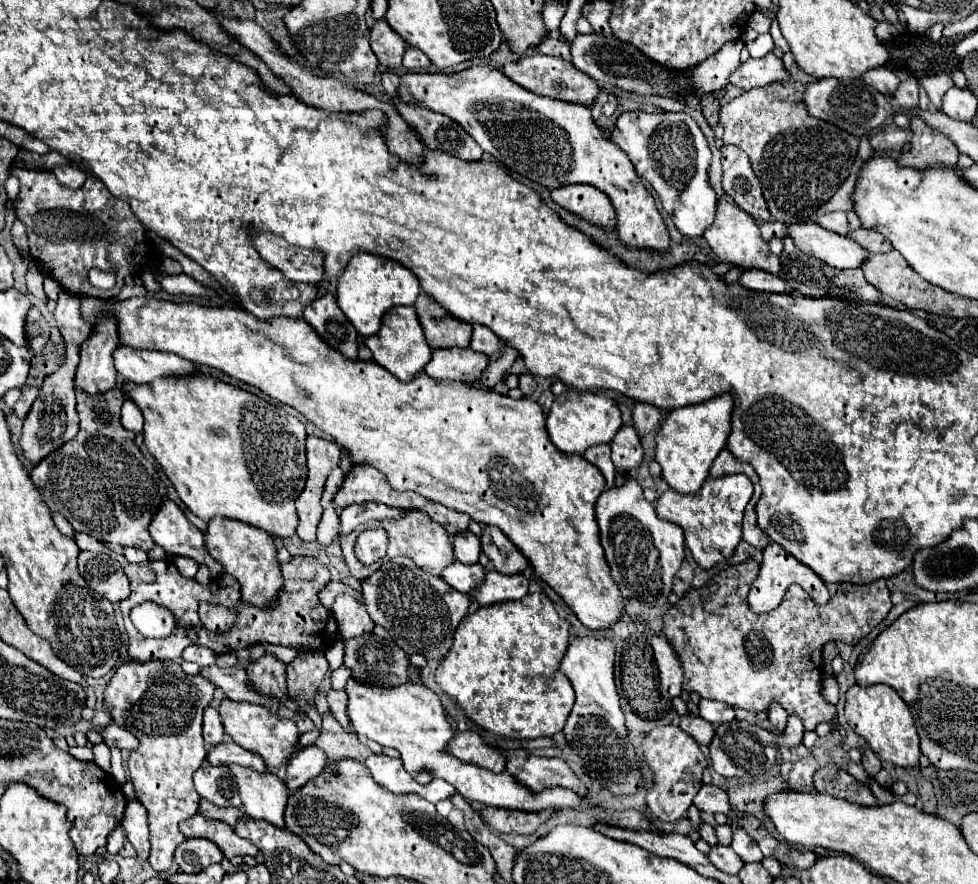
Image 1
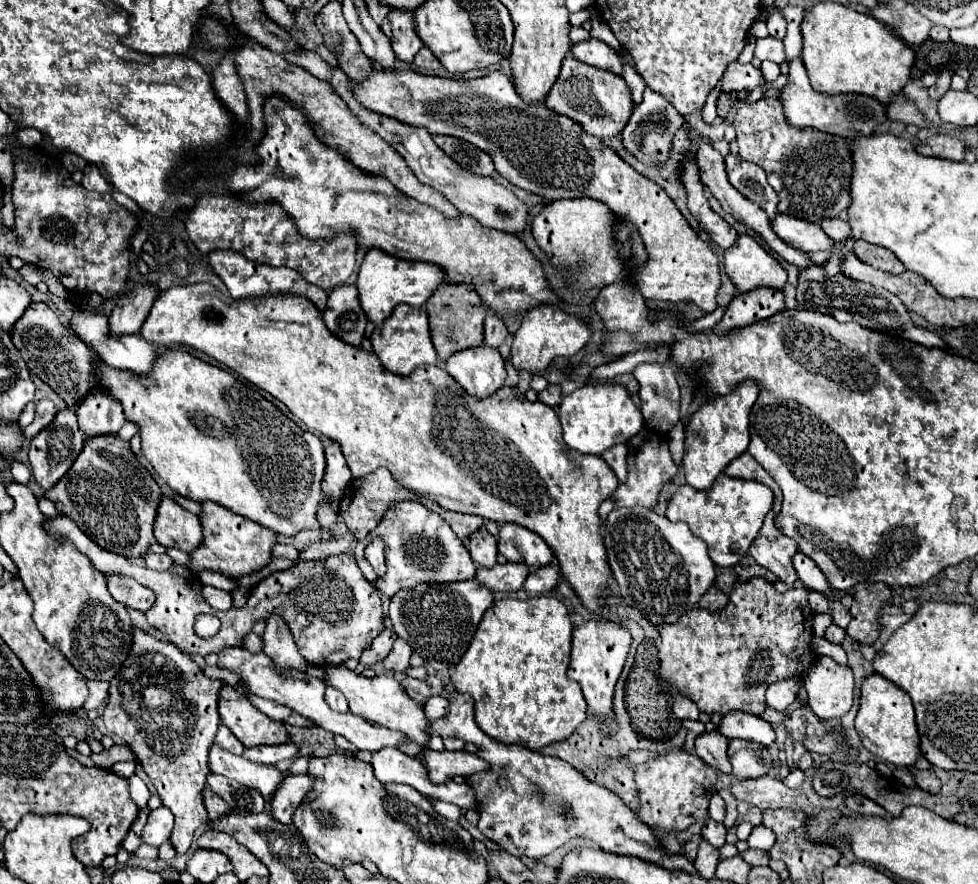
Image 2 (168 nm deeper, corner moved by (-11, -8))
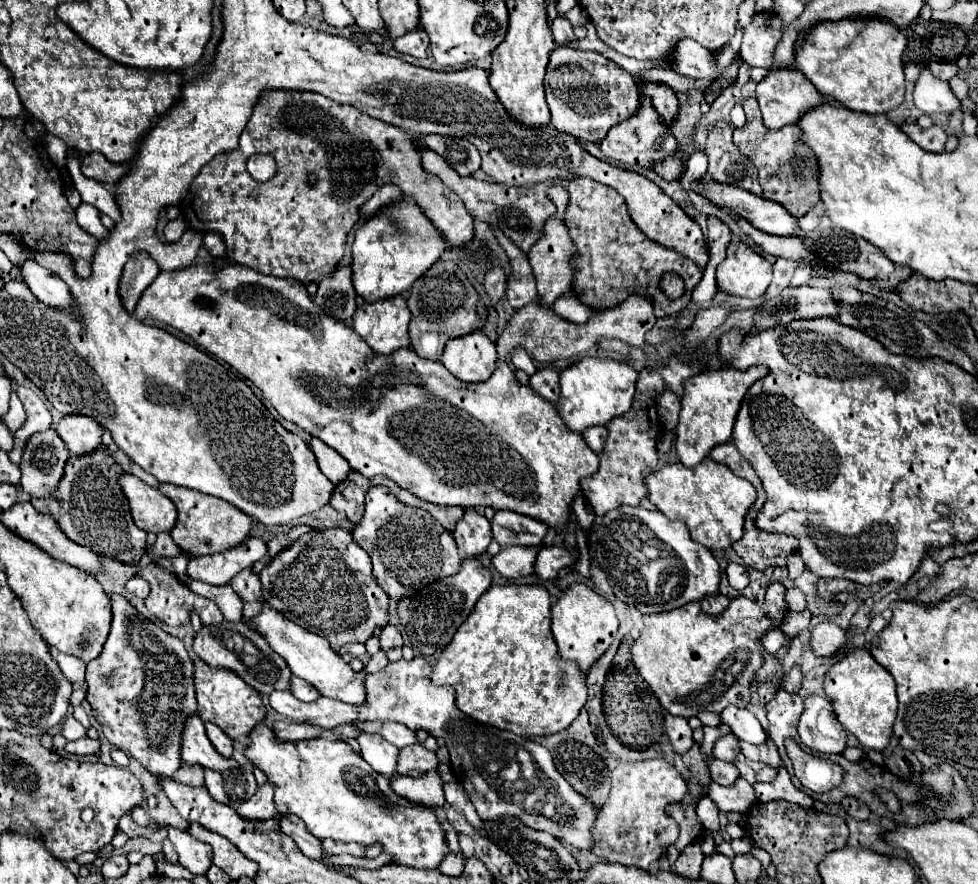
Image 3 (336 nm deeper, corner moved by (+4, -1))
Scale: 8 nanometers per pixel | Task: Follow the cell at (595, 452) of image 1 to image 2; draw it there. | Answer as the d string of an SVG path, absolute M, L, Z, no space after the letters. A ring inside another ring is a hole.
M625 444L623 446L613 446L611 450L603 452L601 458L611 466L615 476L623 484L627 480L627 462L625 462L625 458L627 458L627 446Z

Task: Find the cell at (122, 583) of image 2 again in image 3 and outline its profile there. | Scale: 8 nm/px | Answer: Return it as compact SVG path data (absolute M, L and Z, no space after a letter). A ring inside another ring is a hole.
M132 577L126 587L128 587L130 593L134 593L134 595L138 595L138 597L142 597L142 599L146 599L148 593L150 593L150 585L148 585L148 581L144 581L142 577Z

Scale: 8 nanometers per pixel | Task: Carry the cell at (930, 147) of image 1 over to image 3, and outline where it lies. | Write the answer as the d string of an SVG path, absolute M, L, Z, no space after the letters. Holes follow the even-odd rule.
M904 123L904 125L900 125L900 127L902 127L902 131L904 131L914 143L918 143L924 151L930 151L930 153L942 153L942 151L944 151L944 143L946 143L946 139L948 139L948 135L946 135L944 129L940 129L940 127L936 127L936 125L932 125L930 129L920 129L916 123L912 123L912 125Z

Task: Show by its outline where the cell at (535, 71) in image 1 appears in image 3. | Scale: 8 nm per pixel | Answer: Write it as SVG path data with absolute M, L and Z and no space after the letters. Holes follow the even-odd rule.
M556 47L550 53L544 89L552 113L550 123L580 143L600 143L614 125L630 119L640 109L640 89L636 77L596 51Z

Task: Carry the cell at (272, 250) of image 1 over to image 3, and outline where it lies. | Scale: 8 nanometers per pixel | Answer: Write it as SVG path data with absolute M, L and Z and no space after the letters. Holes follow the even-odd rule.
M266 91L258 105L254 107L252 119L240 137L238 151L216 155L194 179L190 189L190 209L196 221L190 227L198 231L216 231L226 243L228 257L240 265L248 265L260 273L274 277L294 277L308 285L322 275L332 273L346 247L348 231L360 219L360 207L382 187L384 183L394 183L404 195L414 197L422 211L442 229L444 237L452 245L470 245L474 239L474 223L466 211L462 199L448 189L440 177L430 175L422 167L420 137L388 125L380 119L372 119L352 105L340 105L318 93L302 91ZM268 153L278 163L278 173L266 183L258 183L246 171L246 161L250 155ZM308 173L316 173L316 185L308 185Z

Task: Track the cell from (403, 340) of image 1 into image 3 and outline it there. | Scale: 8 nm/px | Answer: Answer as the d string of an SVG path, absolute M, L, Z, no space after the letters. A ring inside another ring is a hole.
M402 295L376 303L362 303L352 319L354 319L352 329L378 355L390 355L400 347L410 347L408 343L410 311Z

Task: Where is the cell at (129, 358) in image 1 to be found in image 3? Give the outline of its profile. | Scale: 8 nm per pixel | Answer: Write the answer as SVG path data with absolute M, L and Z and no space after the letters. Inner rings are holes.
M28 257L24 263L20 263L20 273L30 287L30 291L42 299L42 303L52 307L70 309L72 307L72 295L68 295L66 283L54 275L50 269L38 265L32 257Z

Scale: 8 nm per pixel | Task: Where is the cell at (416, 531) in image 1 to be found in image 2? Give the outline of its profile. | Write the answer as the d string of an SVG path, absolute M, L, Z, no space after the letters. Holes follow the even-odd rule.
M405 500L391 506L389 512L383 516L378 526L361 542L355 546L355 560L361 568L363 576L385 596L393 596L401 588L411 588L419 582L457 582L457 580L471 580L475 576L475 562L471 560L463 542L453 534L447 522L437 512L427 510L423 504ZM377 537L381 537L385 544L386 564L392 564L392 549L395 549L395 572L387 572L383 578L377 578L371 570L369 562L363 556L365 546Z

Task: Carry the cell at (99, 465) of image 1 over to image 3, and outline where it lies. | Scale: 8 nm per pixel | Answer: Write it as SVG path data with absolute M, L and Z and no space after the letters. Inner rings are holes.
M100 447L96 455L88 455L88 459L70 457L64 469L64 479L54 495L48 499L32 499L32 505L38 513L52 515L70 541L88 547L104 559L138 563L146 549L146 531L138 529L132 521L128 501L118 485L120 473L120 465L104 447Z

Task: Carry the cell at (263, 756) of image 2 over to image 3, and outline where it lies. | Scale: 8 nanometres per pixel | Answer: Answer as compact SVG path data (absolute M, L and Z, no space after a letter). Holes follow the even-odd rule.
M276 721L274 733L280 741L300 741L300 739L314 739L322 735L322 727L314 723L290 723L290 721Z

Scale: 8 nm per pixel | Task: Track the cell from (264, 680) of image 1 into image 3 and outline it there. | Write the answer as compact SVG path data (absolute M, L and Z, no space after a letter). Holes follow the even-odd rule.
M246 567L244 571L240 571L240 575L234 575L230 585L244 601L244 617L250 619L252 615L256 615L262 607L264 597L260 591L260 587L262 587L260 577L256 573L252 573L252 567Z

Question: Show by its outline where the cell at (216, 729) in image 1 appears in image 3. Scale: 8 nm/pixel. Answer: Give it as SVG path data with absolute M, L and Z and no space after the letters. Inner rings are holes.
M204 723L204 725L206 725L206 733L208 733L208 739L212 741L214 749L226 759L232 757L232 739L214 723Z

